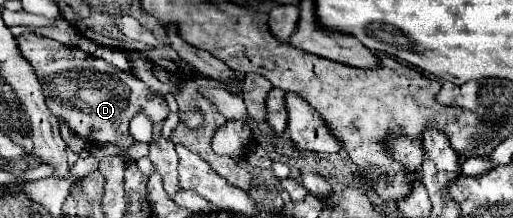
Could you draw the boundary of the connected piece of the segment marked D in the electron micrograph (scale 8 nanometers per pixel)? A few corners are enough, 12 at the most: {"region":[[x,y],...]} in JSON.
{"region":[[17,36],[49,110],[89,144],[133,144],[167,102],[75,46]]}

